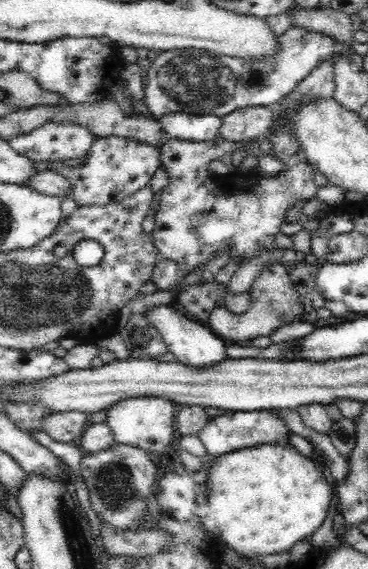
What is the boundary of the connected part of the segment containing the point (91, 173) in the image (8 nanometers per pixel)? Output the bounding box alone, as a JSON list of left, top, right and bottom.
[46,136,161,207]

